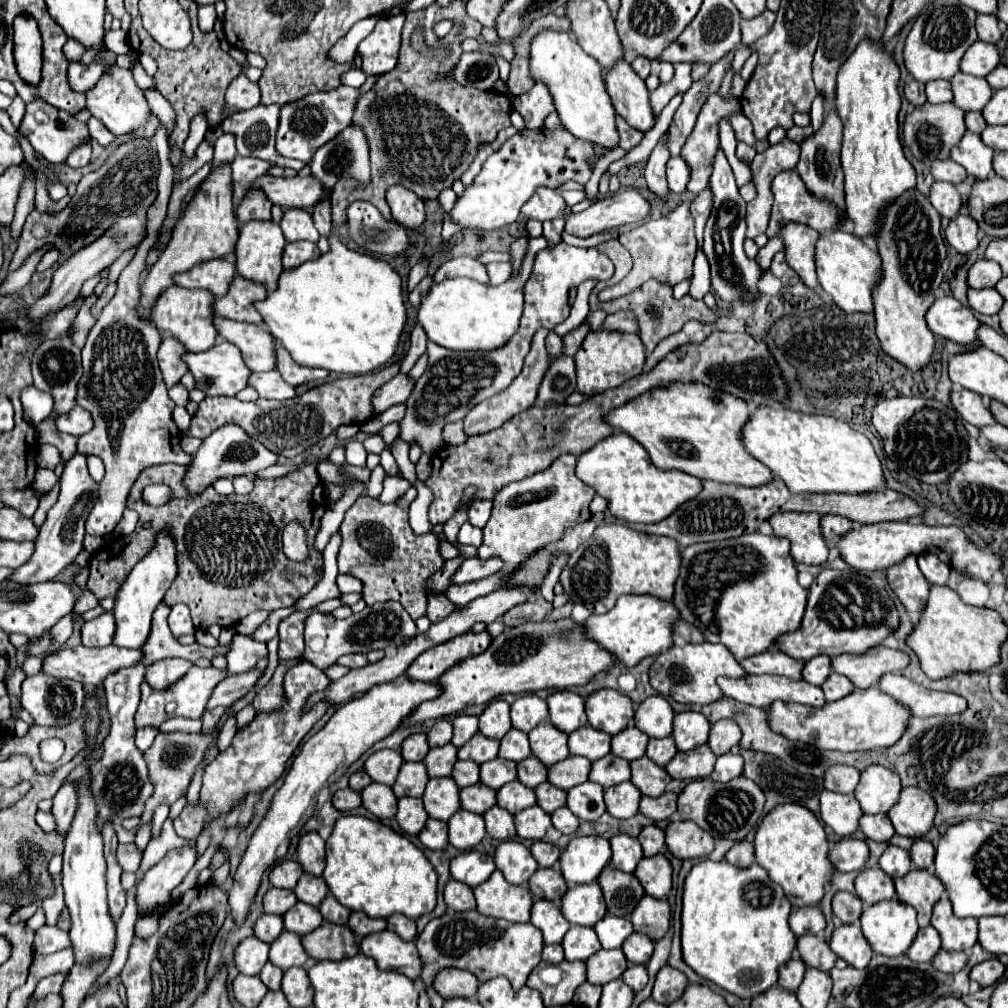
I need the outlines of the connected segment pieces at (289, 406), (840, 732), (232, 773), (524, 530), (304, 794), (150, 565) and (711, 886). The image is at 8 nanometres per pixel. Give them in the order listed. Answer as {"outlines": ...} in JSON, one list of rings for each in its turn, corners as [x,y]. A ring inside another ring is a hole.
{"outlines":[[[[409,337],[403,343],[403,355],[383,369],[371,371],[367,375],[351,375],[351,377],[339,377],[335,381],[317,385],[313,389],[307,389],[303,395],[297,395],[293,399],[285,401],[273,401],[273,399],[257,399],[257,401],[239,401],[235,397],[205,397],[199,403],[199,413],[191,421],[191,429],[187,435],[205,439],[215,429],[219,429],[225,423],[237,423],[241,425],[253,439],[261,441],[265,447],[269,447],[275,455],[283,455],[287,459],[301,455],[305,449],[321,443],[327,439],[339,425],[355,423],[363,425],[375,417],[375,409],[371,403],[373,391],[383,385],[385,381],[393,379],[399,373],[401,361],[407,355],[411,347]]],[[[877,685],[865,691],[855,689],[855,693],[849,693],[839,701],[825,703],[823,707],[785,701],[773,701],[767,707],[767,723],[773,733],[779,733],[791,741],[817,745],[819,749],[837,751],[869,751],[889,747],[905,731],[909,717],[909,711],[885,693],[881,693]]],[[[299,663],[291,667],[285,673],[283,689],[285,689],[285,703],[283,709],[271,711],[271,713],[257,713],[255,719],[241,727],[231,745],[219,753],[203,771],[203,787],[201,787],[201,805],[191,809],[185,807],[183,813],[175,819],[175,831],[185,833],[185,839],[197,839],[203,825],[217,817],[219,813],[225,813],[231,809],[231,805],[249,793],[261,793],[271,783],[277,781],[277,777],[285,771],[285,765],[293,751],[297,749],[299,741],[309,733],[309,729],[327,713],[331,707],[329,701],[319,701],[311,709],[305,709],[309,697],[313,693],[321,693],[329,687],[329,679],[311,663]]],[[[575,455],[557,457],[547,469],[535,475],[513,481],[493,497],[493,513],[483,529],[483,545],[479,547],[479,559],[499,557],[505,563],[519,563],[527,559],[539,547],[559,541],[563,529],[589,519],[589,503],[595,491],[575,477]]],[[[397,679],[389,683],[375,685],[363,697],[353,699],[341,705],[333,717],[325,723],[325,727],[309,737],[301,747],[299,755],[293,759],[283,785],[271,799],[271,805],[249,839],[247,851],[233,875],[229,895],[229,913],[237,925],[243,925],[251,905],[255,903],[255,895],[261,887],[261,877],[267,869],[271,869],[277,861],[287,855],[291,839],[301,831],[305,821],[313,815],[319,793],[329,787],[337,777],[343,777],[347,767],[355,763],[373,743],[391,735],[401,721],[423,701],[429,701],[439,695],[439,687],[435,683],[421,683],[409,679]]],[[[161,533],[155,549],[151,549],[151,553],[133,567],[133,571],[127,575],[125,583],[121,585],[121,589],[115,595],[113,615],[115,615],[117,629],[113,635],[113,645],[127,647],[127,649],[139,649],[145,643],[149,629],[151,629],[155,607],[163,601],[163,597],[165,597],[169,585],[173,583],[175,575],[177,575],[177,565],[175,565],[173,539],[167,533]]],[[[699,861],[685,879],[683,913],[681,913],[681,947],[685,963],[701,977],[713,981],[717,987],[735,993],[741,999],[751,999],[777,983],[779,967],[791,959],[797,937],[789,927],[791,903],[781,885],[771,881],[767,871],[757,863],[739,869],[727,861]]]]}

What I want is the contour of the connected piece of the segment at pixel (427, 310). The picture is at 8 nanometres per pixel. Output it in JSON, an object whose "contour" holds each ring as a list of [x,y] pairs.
{"contour":[[[555,217],[543,223],[543,235],[539,239],[529,239],[529,251],[523,261],[523,267],[515,279],[505,281],[503,285],[491,287],[477,283],[473,279],[455,277],[445,279],[441,283],[433,283],[429,291],[421,297],[421,305],[417,311],[417,321],[425,329],[427,337],[453,351],[475,351],[475,349],[495,349],[501,347],[509,337],[517,331],[519,317],[523,313],[523,283],[529,277],[533,255],[551,243],[561,243],[563,233],[563,217]]]}

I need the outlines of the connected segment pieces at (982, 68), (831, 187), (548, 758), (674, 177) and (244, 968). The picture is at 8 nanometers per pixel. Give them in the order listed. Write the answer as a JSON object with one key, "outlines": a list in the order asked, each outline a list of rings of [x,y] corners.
{"outlines":[[[[975,41],[969,47],[969,51],[963,55],[961,71],[975,75],[975,77],[987,77],[999,65],[999,61],[1001,61],[1001,57],[999,57],[999,51],[995,45]]],[[[831,105],[819,131],[809,135],[805,141],[801,141],[801,159],[797,163],[797,173],[805,181],[809,189],[817,193],[817,197],[829,197],[829,201],[835,201],[841,209],[845,209],[843,201],[843,169],[841,169],[841,159],[839,159],[839,149],[841,149],[841,119]]],[[[541,721],[531,733],[529,733],[529,743],[533,757],[537,757],[541,763],[547,767],[567,759],[571,753],[567,749],[567,735],[561,733],[551,721]]],[[[671,157],[667,161],[667,183],[673,193],[683,193],[689,181],[689,169],[681,157]]],[[[255,935],[241,941],[235,951],[235,963],[243,975],[259,975],[263,965],[269,961],[269,945],[261,943]]]]}

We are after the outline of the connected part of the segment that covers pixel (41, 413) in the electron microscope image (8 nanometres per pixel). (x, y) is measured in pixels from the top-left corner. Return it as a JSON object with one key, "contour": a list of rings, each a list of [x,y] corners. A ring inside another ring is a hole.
{"contour":[[[27,385],[21,393],[21,403],[23,403],[23,411],[25,411],[25,417],[37,425],[41,423],[51,411],[53,411],[53,395],[47,391],[37,391],[35,385]]]}

